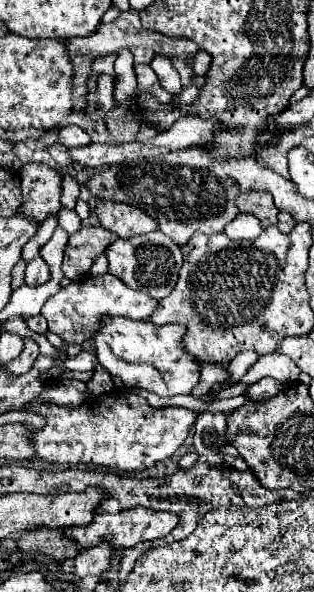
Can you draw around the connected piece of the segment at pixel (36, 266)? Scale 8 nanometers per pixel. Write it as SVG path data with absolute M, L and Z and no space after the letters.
M33 257L29 263L27 263L27 273L25 273L25 283L29 287L37 287L37 285L43 285L51 279L51 271L49 271L49 265L43 261L43 257Z

